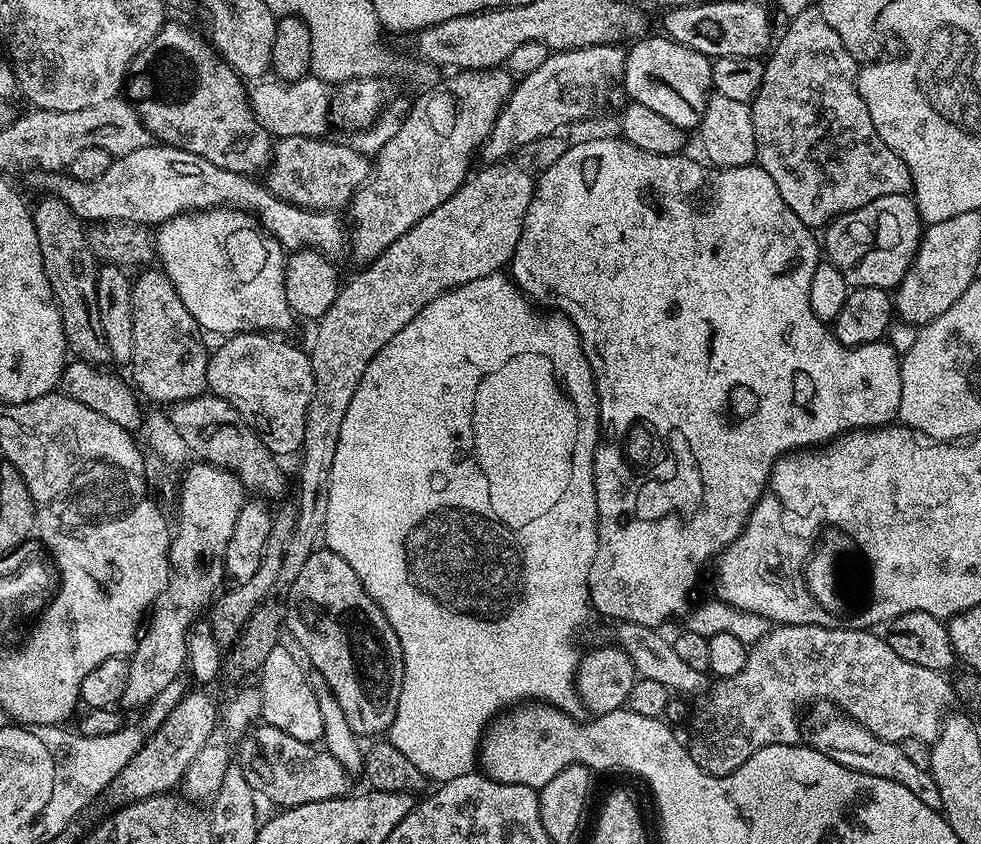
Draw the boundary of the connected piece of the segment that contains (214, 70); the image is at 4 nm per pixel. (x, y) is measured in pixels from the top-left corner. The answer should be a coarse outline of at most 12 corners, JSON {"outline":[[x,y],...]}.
{"outline":[[165,22],[126,99],[159,143],[243,176],[273,163],[245,81]]}

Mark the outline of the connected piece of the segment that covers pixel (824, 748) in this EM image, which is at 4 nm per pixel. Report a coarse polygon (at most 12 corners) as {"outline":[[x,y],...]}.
{"outline":[[823,703],[806,740],[851,772],[942,809],[931,772]]}

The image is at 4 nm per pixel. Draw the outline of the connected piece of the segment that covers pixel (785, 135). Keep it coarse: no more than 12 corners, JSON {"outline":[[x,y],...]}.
{"outline":[[816,6],[750,102],[756,160],[820,230],[911,193]]}

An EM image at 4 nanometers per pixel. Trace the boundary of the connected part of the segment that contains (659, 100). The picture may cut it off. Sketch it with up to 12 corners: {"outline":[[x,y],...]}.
{"outline":[[667,35],[627,49],[627,99],[699,129],[712,60]]}

